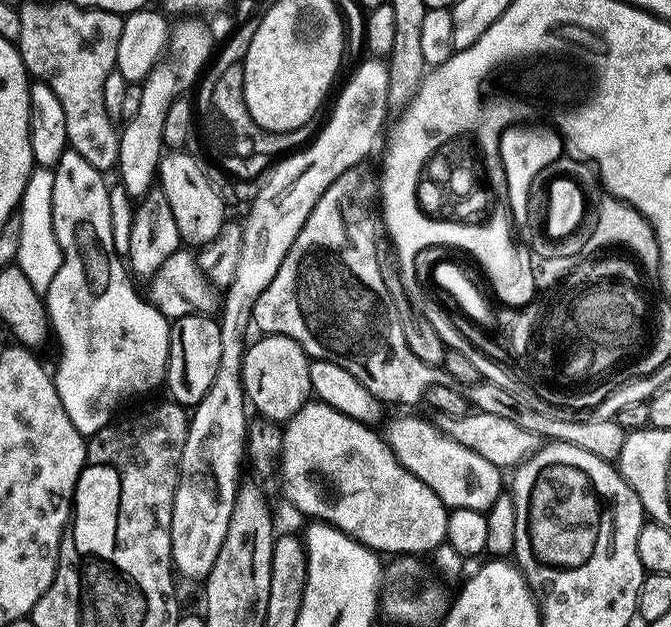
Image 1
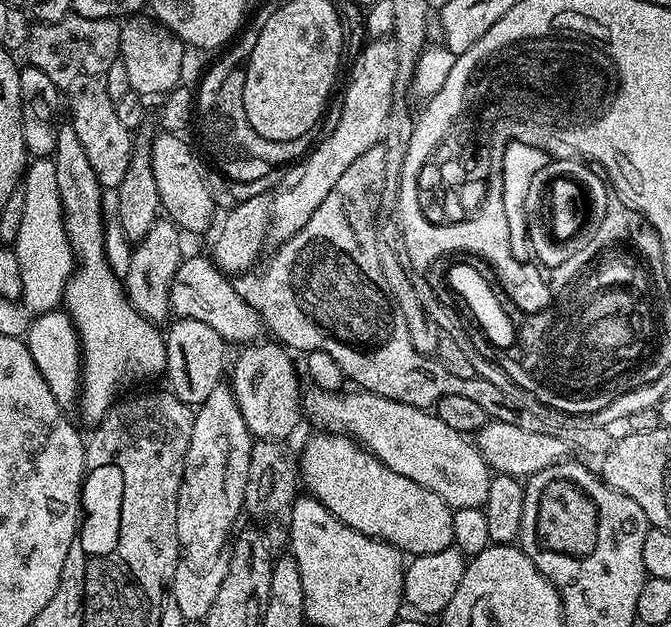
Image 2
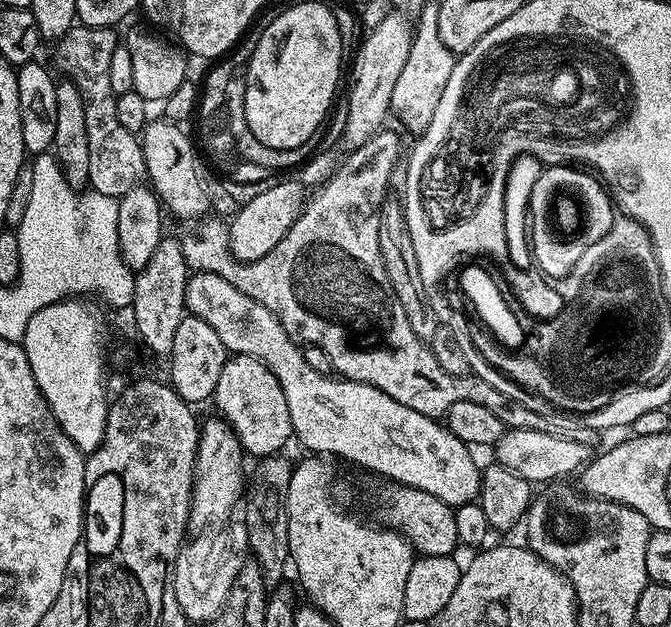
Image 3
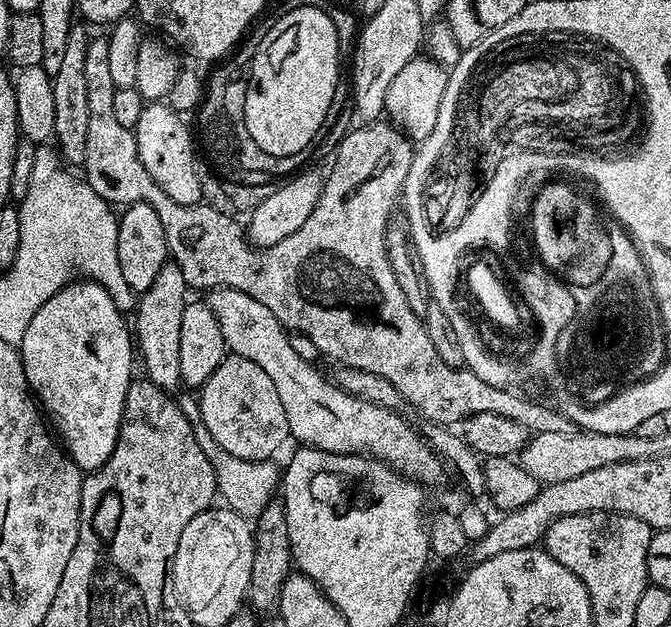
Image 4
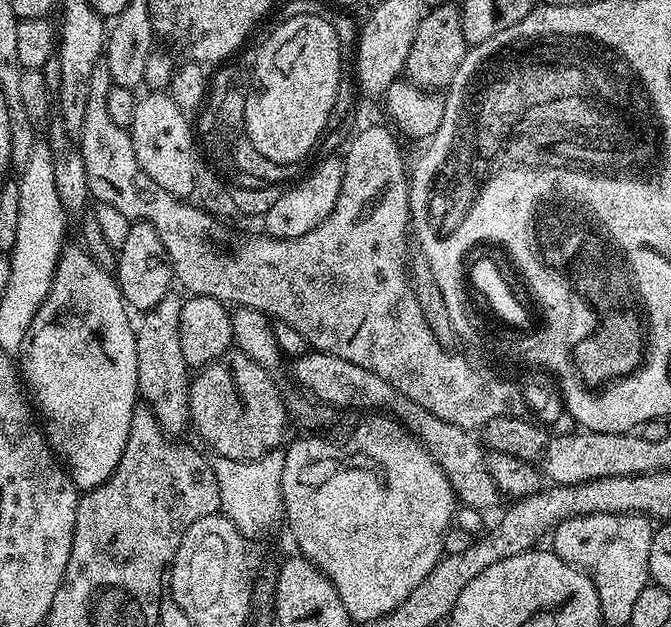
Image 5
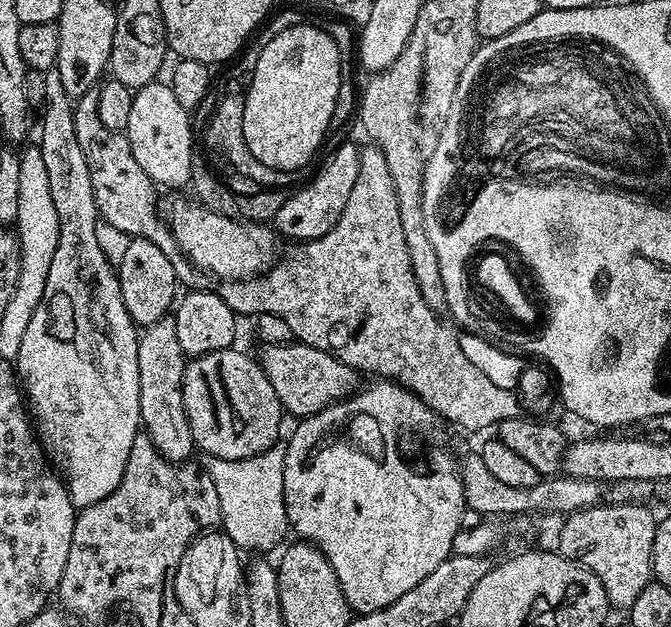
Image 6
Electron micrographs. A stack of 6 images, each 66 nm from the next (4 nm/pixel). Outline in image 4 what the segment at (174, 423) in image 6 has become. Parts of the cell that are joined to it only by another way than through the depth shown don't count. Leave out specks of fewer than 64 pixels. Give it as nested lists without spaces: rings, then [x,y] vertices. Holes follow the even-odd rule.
[[[171,262],[158,270],[158,278],[146,291],[139,293],[134,309],[134,344],[138,349],[138,360],[144,363],[143,375],[164,392],[175,393],[181,387],[178,366],[178,341],[182,330],[182,310],[190,302],[190,289],[182,270]]]

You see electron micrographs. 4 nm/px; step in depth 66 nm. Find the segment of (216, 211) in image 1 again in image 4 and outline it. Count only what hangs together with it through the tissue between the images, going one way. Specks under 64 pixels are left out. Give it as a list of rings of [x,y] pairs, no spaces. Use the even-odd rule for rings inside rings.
[[[152,102],[142,110],[142,118],[138,118],[138,126],[134,129],[138,142],[138,158],[142,166],[146,166],[146,174],[154,178],[154,182],[174,202],[182,206],[199,204],[203,201],[202,181],[198,178],[198,166],[201,161],[196,157],[198,148],[192,145],[194,132],[184,125],[185,117],[169,108],[167,103]]]

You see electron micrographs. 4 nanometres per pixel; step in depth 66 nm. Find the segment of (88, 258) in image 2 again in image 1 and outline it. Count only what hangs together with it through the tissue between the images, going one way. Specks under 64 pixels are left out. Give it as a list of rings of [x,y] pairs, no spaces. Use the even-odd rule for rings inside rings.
[[[71,150],[62,154],[62,158],[58,158],[56,167],[52,169],[54,174],[54,194],[52,195],[52,221],[54,222],[54,238],[60,247],[60,265],[58,266],[58,274],[54,274],[54,282],[50,282],[46,293],[47,312],[49,325],[53,333],[58,334],[58,340],[62,344],[62,356],[58,370],[55,369],[53,380],[55,388],[58,390],[58,396],[62,399],[63,409],[70,417],[70,422],[74,424],[74,428],[82,433],[84,437],[91,438],[100,429],[104,429],[108,423],[113,421],[116,408],[121,404],[122,400],[126,400],[138,394],[144,394],[160,387],[165,383],[168,372],[169,360],[169,330],[171,321],[167,316],[153,306],[147,299],[140,297],[140,292],[135,288],[133,277],[130,275],[130,269],[126,263],[125,257],[116,250],[116,239],[114,238],[114,222],[112,221],[112,211],[110,210],[110,184],[107,184],[105,173],[94,170],[94,166],[90,166],[90,162],[86,162],[86,158],[82,158],[82,154]]]

